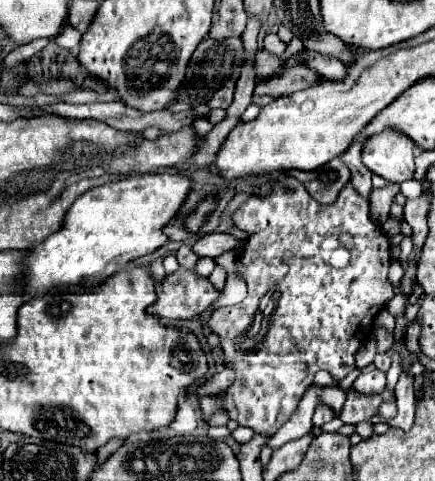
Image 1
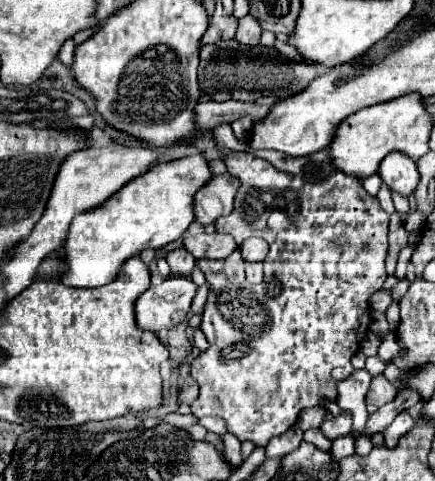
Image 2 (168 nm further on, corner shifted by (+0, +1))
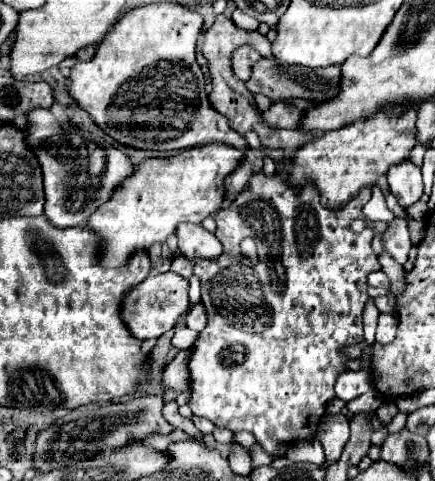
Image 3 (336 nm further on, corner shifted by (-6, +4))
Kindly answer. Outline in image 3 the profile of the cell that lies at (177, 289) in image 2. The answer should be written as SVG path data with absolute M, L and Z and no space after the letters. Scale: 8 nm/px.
M175 272L147 276L141 284L137 284L125 292L123 302L121 302L123 324L127 326L131 336L135 336L137 340L159 338L161 334L165 334L167 330L171 330L175 326L175 322L181 314L185 314L189 310L187 290L189 290L189 282Z

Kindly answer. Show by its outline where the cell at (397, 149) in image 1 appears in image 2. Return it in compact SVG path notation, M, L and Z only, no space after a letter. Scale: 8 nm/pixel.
M391 151L379 165L381 179L389 185L391 191L401 195L411 195L419 183L417 163L401 151Z

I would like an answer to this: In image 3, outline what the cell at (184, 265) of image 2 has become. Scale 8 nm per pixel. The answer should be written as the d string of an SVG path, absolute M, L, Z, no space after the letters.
M177 256L171 260L171 270L183 278L189 278L193 276L193 264L195 264L193 260L183 260L181 256Z

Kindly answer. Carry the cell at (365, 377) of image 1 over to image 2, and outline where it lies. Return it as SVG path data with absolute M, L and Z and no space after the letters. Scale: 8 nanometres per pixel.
M359 369L353 371L353 375L341 383L339 387L339 395L337 395L337 405L341 409L353 411L353 431L361 431L367 423L367 409L365 409L365 395L369 391L373 375L367 369Z

